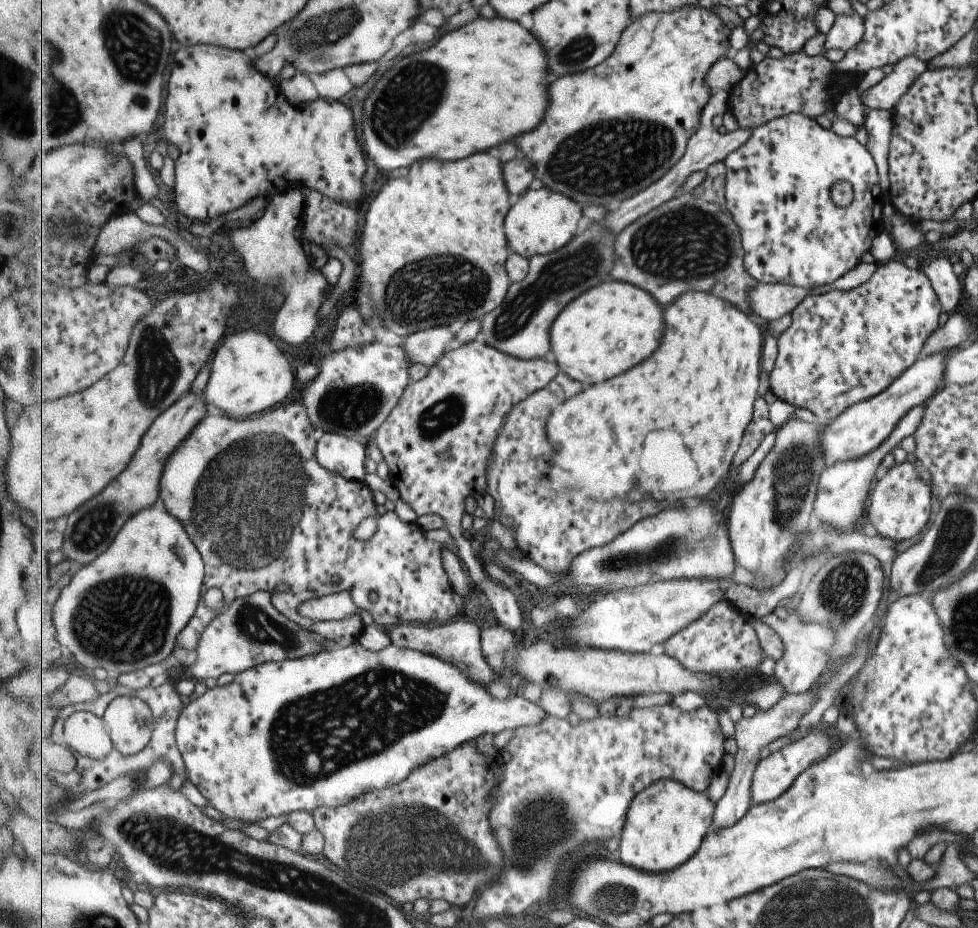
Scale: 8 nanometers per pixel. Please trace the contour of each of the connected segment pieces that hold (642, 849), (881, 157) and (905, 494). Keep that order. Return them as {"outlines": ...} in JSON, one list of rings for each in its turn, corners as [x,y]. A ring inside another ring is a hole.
{"outlines":[[[[663,779],[654,782],[648,789],[642,790],[631,803],[626,825],[620,836],[618,857],[629,866],[639,867],[651,873],[673,870],[687,862],[701,848],[702,842],[714,824],[717,802],[711,802],[707,791],[698,791],[682,782]]],[[[868,109],[862,124],[868,132],[868,141],[865,146],[876,166],[881,190],[887,190],[887,155],[890,128],[892,127],[891,115],[890,111],[883,109]]],[[[908,461],[895,463],[889,469],[881,472],[873,487],[868,492],[865,504],[865,517],[882,537],[895,542],[915,538],[925,526],[931,510],[930,486],[922,481],[917,468]]]]}

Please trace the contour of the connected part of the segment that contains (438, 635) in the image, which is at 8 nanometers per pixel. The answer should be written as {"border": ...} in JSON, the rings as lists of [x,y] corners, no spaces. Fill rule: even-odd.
{"border":[[[457,620],[441,626],[401,623],[384,630],[390,645],[433,655],[445,662],[450,662],[484,687],[489,688],[490,684],[496,680],[498,674],[487,662],[482,651],[482,628],[476,623],[465,622],[465,620]]]}

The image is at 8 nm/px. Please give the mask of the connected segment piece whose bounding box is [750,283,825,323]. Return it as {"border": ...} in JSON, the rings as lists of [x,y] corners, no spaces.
{"border":[[[760,283],[750,295],[755,315],[770,323],[791,314],[807,295],[823,290],[823,287],[801,288],[783,283]]]}

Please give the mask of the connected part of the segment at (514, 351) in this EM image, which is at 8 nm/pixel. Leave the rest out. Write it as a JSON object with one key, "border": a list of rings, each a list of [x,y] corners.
{"border":[[[600,221],[584,222],[573,240],[562,249],[530,258],[529,274],[510,286],[503,304],[484,316],[480,340],[517,358],[547,358],[552,354],[553,322],[563,308],[583,292],[612,279],[618,236]]]}

